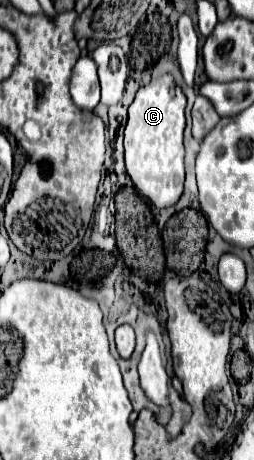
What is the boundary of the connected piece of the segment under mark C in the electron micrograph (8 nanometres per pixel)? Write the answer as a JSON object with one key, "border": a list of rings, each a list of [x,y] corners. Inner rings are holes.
{"border":[[[161,75],[137,91],[125,125],[125,167],[135,189],[159,209],[175,205],[183,193],[183,129],[185,95],[171,75]]]}

